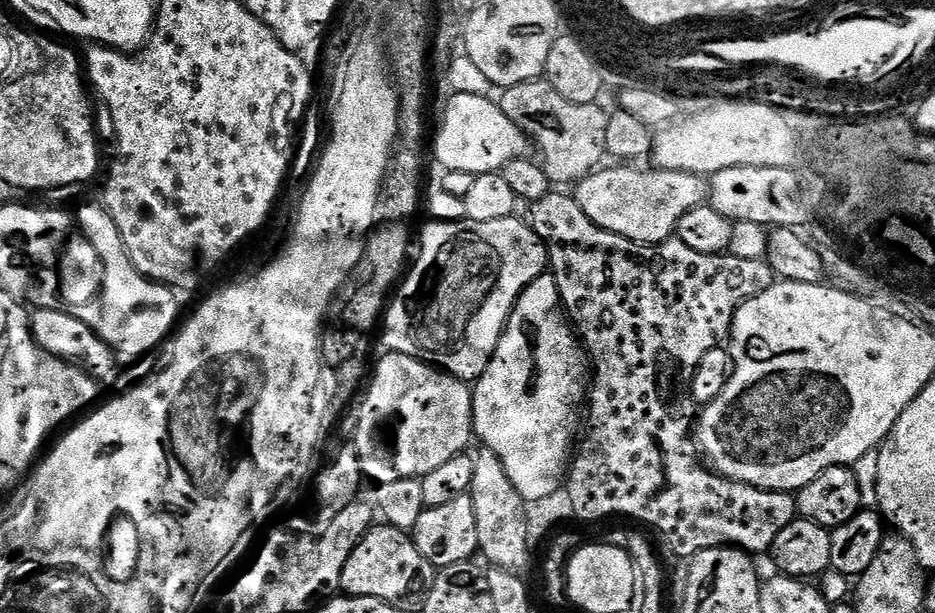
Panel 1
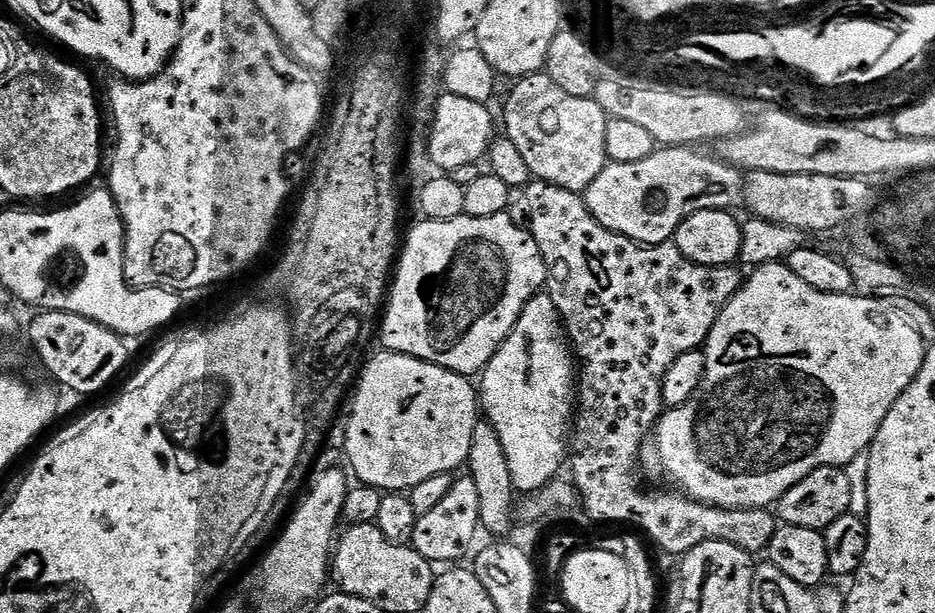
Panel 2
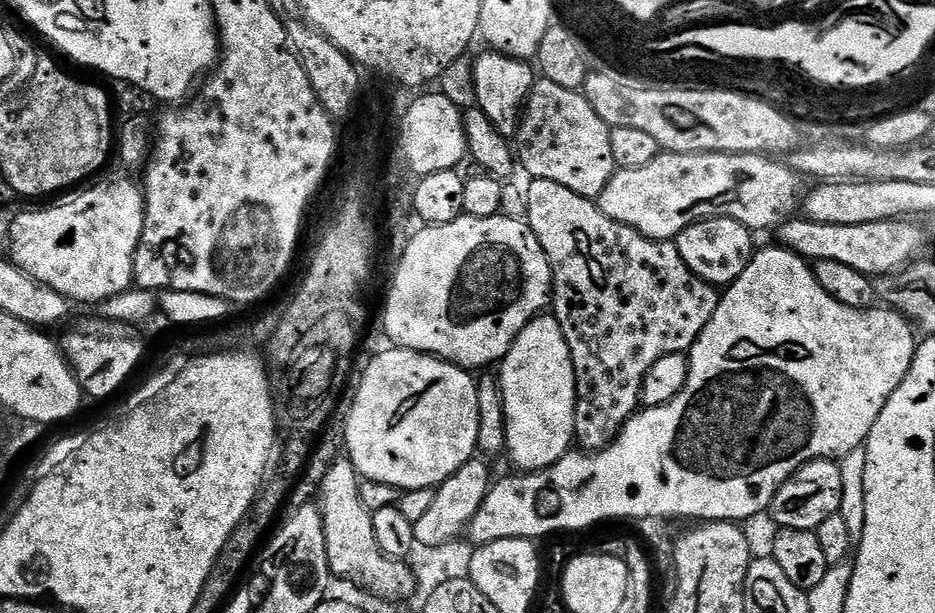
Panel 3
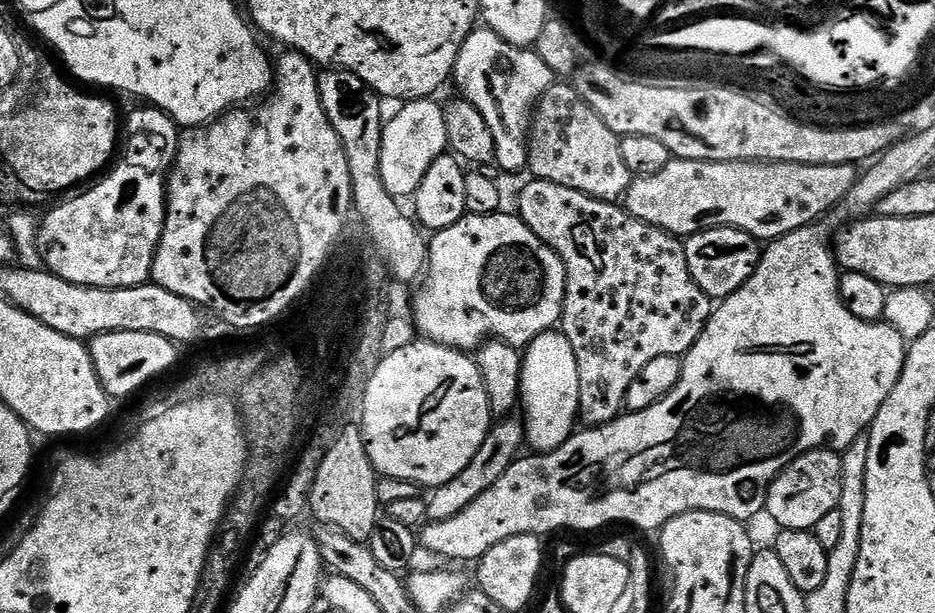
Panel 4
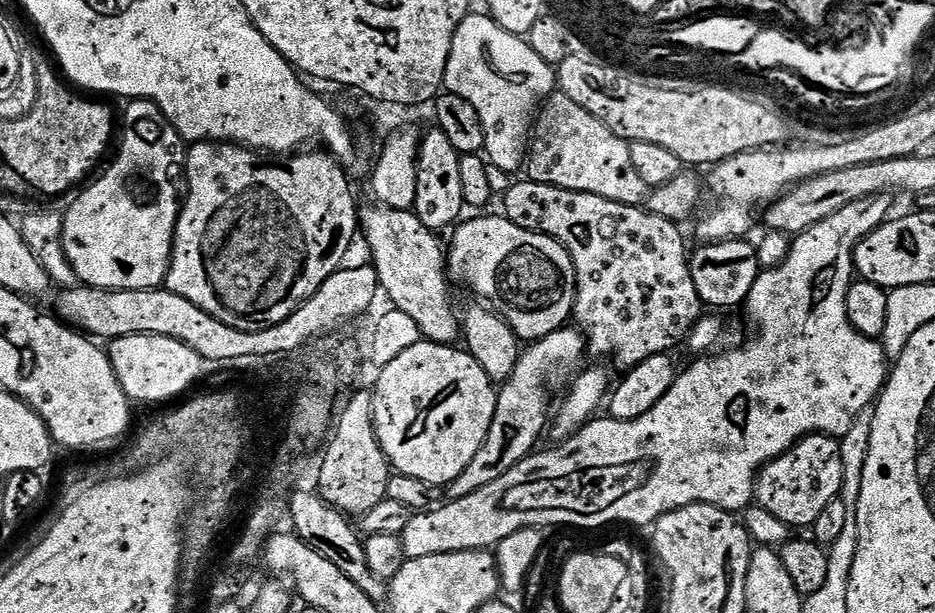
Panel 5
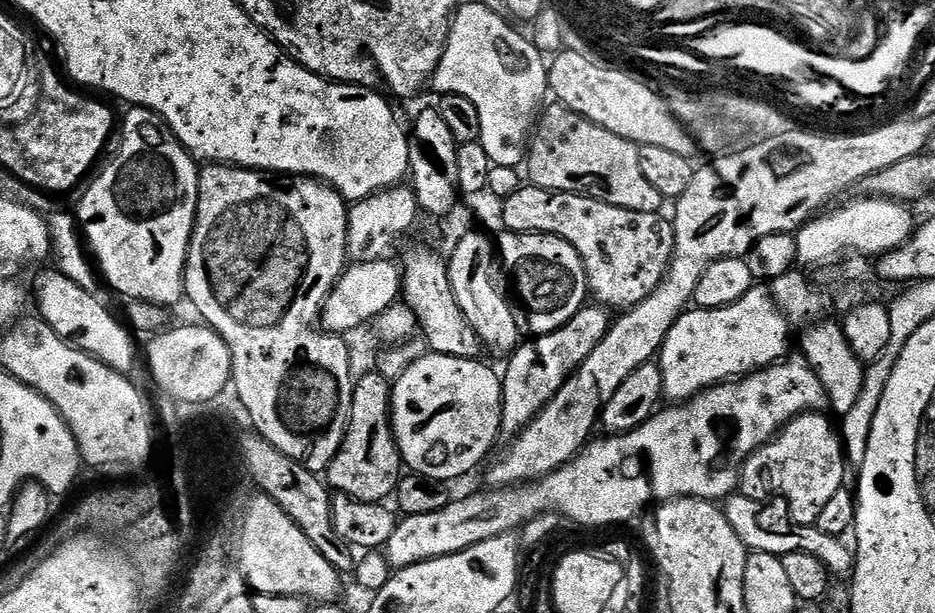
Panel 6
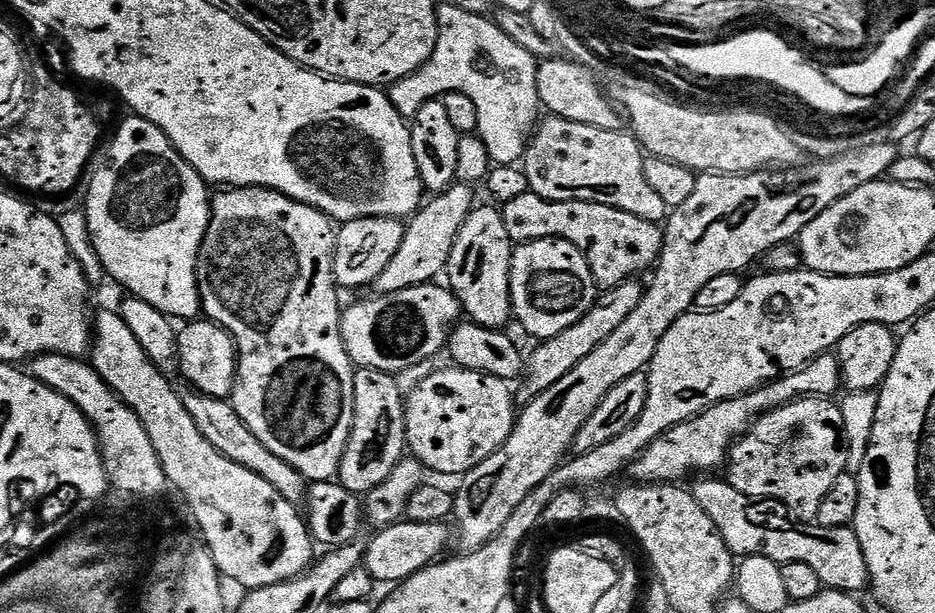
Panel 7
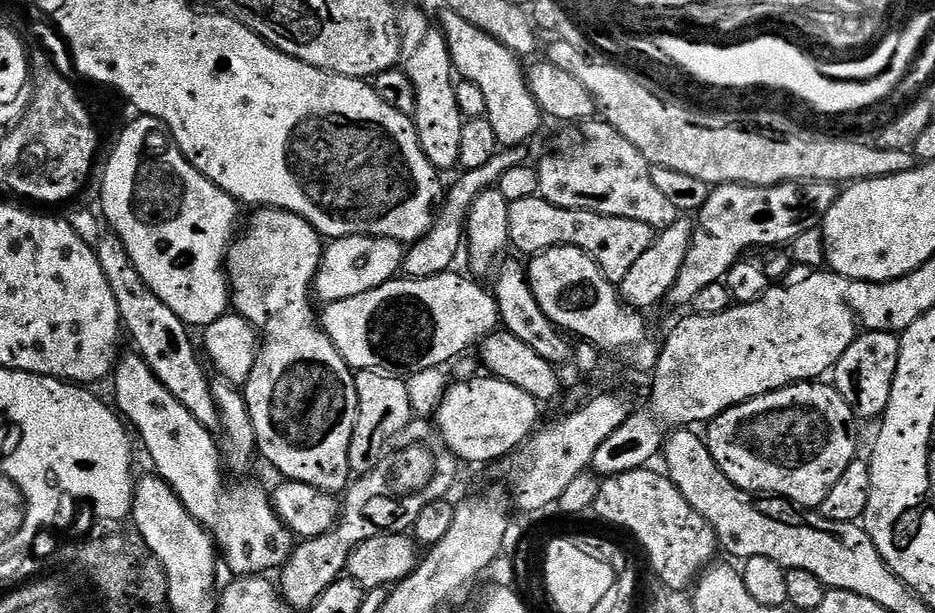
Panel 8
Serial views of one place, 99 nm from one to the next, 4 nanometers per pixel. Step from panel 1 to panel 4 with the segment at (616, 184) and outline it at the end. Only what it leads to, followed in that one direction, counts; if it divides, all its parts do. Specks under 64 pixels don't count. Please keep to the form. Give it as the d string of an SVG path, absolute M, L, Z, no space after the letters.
M674 158L650 178L635 177L622 204L634 218L681 238L707 228L737 228L761 242L771 242L831 213L850 194L857 175L855 164L810 166Z

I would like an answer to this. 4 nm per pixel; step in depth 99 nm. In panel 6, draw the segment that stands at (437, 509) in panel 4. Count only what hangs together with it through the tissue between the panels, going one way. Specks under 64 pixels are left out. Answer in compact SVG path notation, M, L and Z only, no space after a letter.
M585 306L574 314L570 322L566 322L558 330L545 336L528 338L520 347L507 357L505 368L502 368L502 422L500 435L505 441L511 442L530 426L533 418L549 404L562 390L568 378L594 354L594 346L606 338L610 327L609 311L602 306Z

